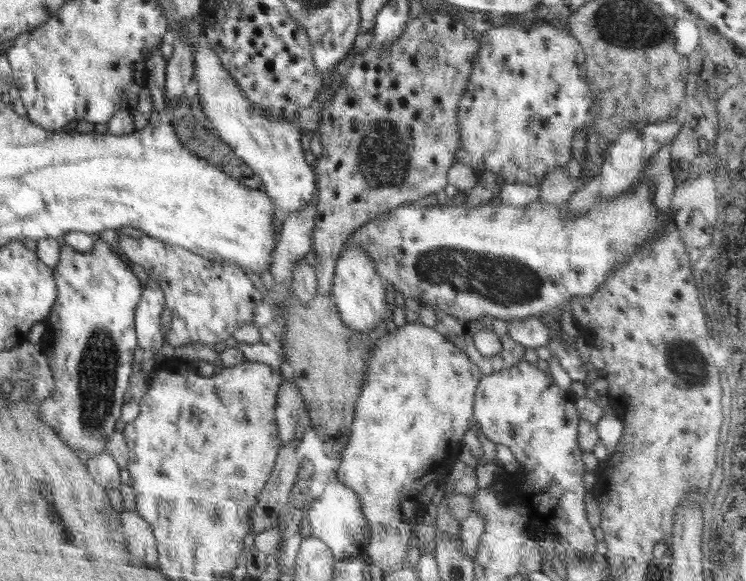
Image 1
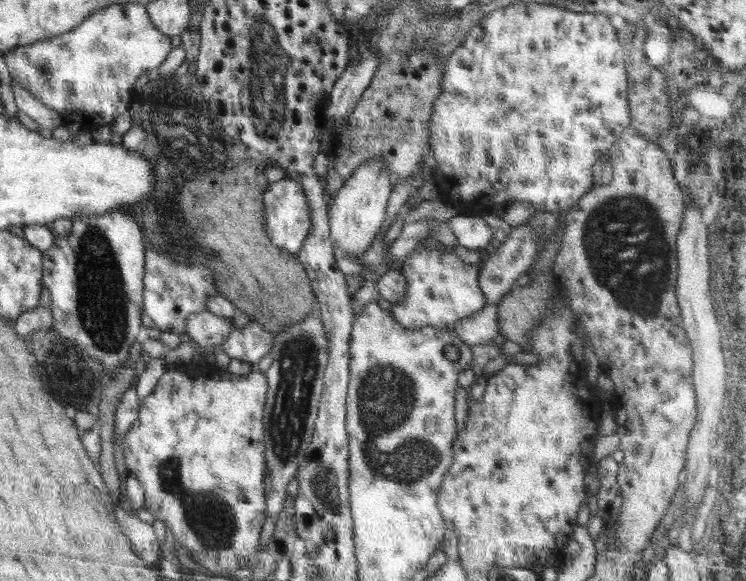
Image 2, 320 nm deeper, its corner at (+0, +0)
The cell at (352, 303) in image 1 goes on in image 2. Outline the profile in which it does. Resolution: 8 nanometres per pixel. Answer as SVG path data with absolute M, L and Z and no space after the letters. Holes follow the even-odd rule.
M371 158L368 162L360 164L354 170L354 176L338 189L334 202L329 207L328 238L332 246L336 245L346 255L362 255L372 245L376 235L380 232L380 225L384 221L388 198L392 194L393 186L390 184L390 170L382 166L382 160Z

